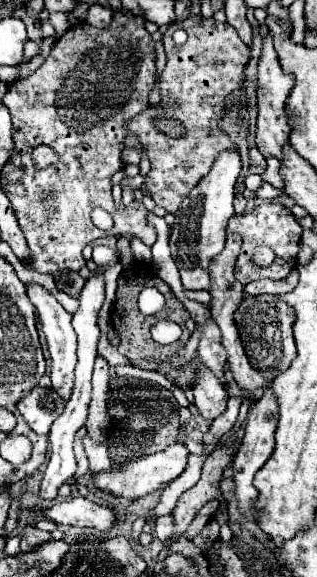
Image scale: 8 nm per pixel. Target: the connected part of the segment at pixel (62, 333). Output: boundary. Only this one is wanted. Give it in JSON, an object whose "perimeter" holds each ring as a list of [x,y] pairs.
{"perimeter":[[[38,284],[28,286],[28,298],[38,310],[38,318],[42,322],[42,330],[48,340],[48,350],[50,350],[50,358],[52,358],[52,374],[50,374],[52,388],[58,392],[62,402],[66,402],[74,388],[74,368],[76,368],[76,334],[72,328],[72,314],[68,314],[60,306],[60,302],[46,288],[42,288]]]}

